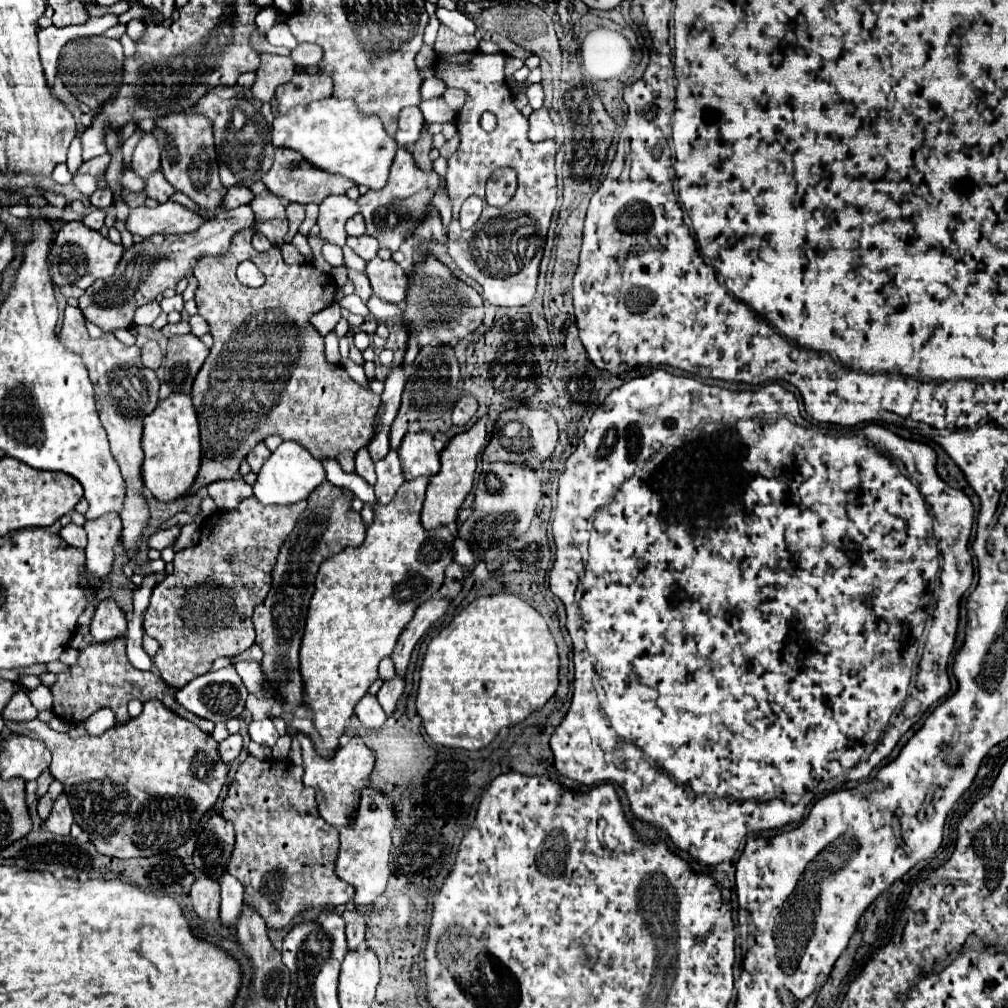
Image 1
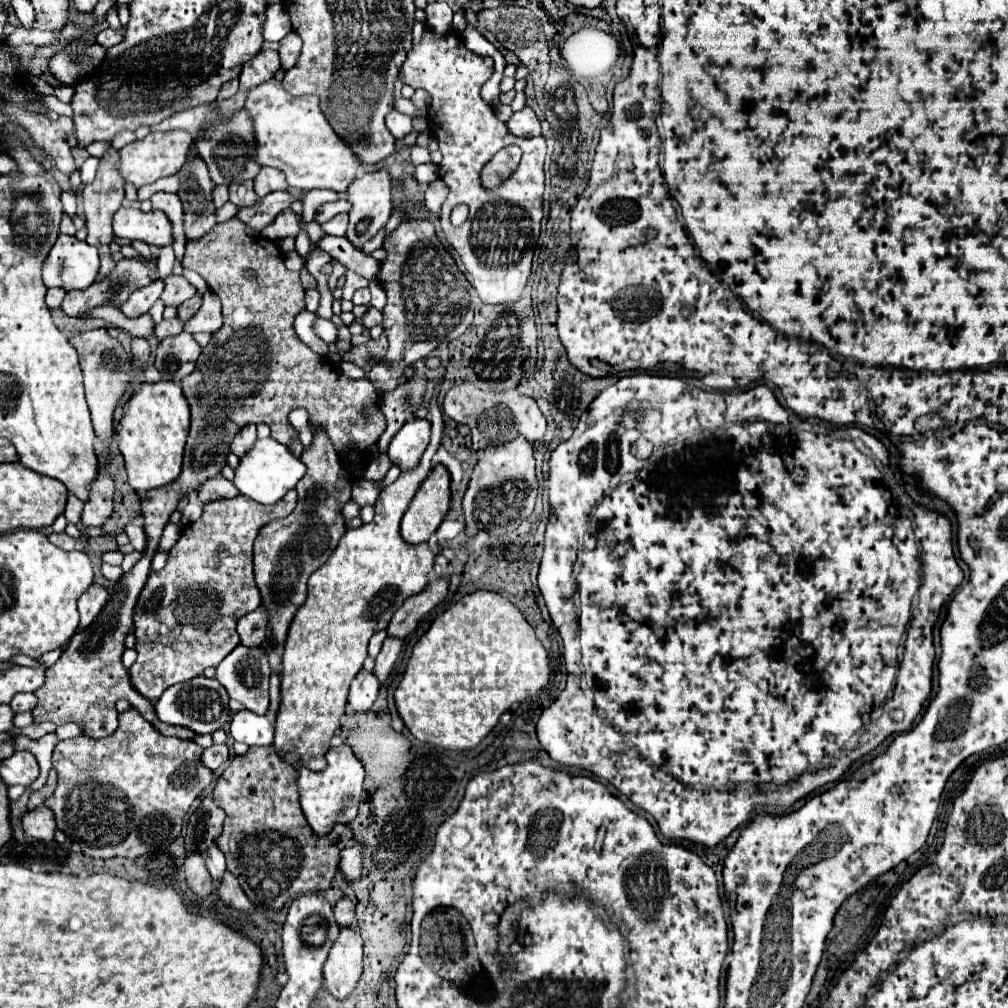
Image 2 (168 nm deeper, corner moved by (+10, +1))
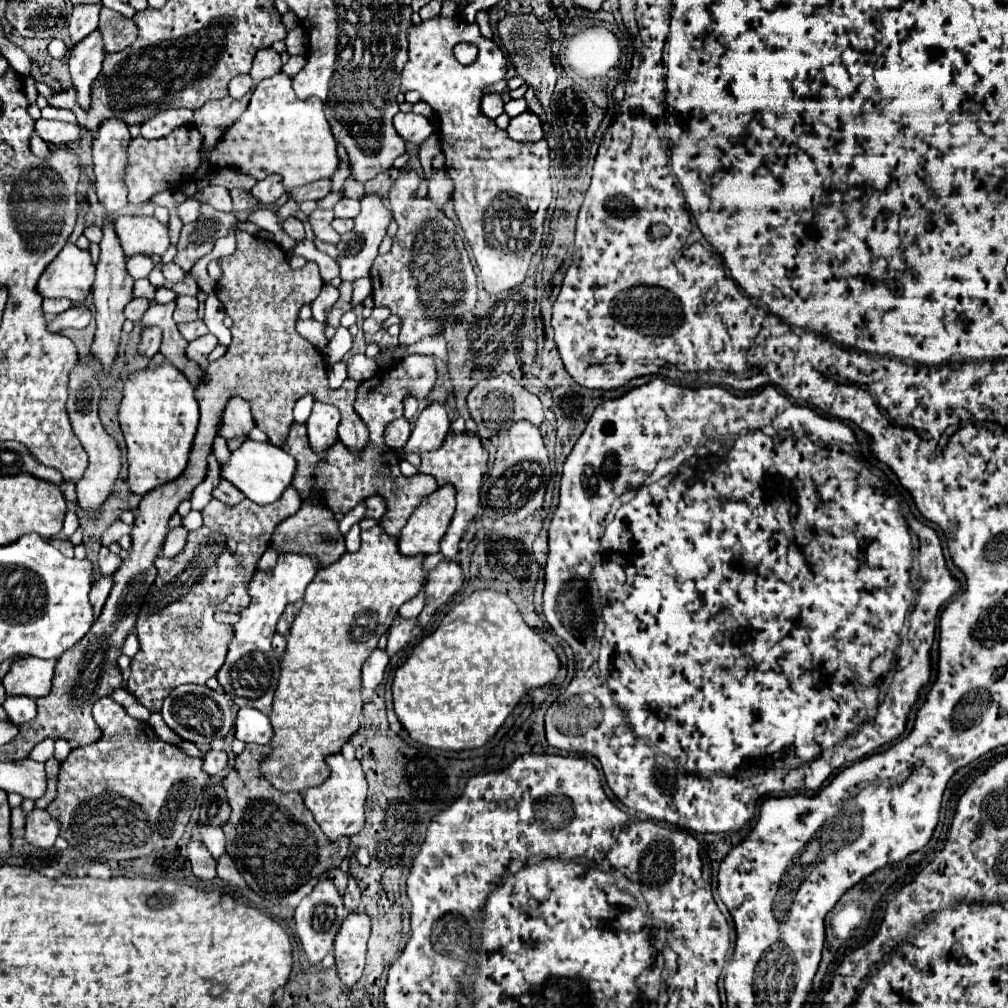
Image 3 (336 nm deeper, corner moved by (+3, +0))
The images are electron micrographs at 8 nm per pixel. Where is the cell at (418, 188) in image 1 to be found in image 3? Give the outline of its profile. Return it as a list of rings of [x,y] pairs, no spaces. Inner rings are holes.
[[[365,195],[361,199],[361,213],[355,217],[355,227],[349,233],[341,235],[341,239],[337,243],[337,251],[339,251],[337,263],[339,263],[339,269],[341,269],[341,273],[339,273],[341,281],[353,283],[359,277],[369,277],[373,261],[379,255],[379,245],[381,245],[381,241],[387,233],[389,221],[391,221],[391,213],[385,209],[385,203],[381,201],[381,197]]]

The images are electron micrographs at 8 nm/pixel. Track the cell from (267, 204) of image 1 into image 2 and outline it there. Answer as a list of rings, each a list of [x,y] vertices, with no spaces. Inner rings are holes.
[[[240,182],[240,184],[230,184],[230,200],[236,206],[252,206],[258,200],[258,194],[254,192],[252,182]]]

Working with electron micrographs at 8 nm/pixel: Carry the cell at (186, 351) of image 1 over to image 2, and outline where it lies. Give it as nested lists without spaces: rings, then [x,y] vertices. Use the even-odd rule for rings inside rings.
[[[176,334],[164,338],[156,348],[154,366],[162,374],[164,380],[182,380],[194,370],[194,364],[200,356],[200,346],[192,338],[192,334]]]

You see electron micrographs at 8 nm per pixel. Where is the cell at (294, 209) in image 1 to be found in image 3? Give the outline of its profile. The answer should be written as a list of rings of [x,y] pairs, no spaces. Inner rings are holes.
[[[287,217],[287,219],[283,221],[283,229],[285,229],[285,233],[289,233],[289,237],[293,237],[293,239],[297,239],[297,241],[303,241],[303,239],[305,239],[303,223],[301,223],[299,219],[295,219],[295,217]]]

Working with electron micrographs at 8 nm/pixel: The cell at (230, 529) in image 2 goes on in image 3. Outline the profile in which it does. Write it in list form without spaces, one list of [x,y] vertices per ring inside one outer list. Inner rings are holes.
[[[287,487],[281,499],[269,505],[257,505],[245,499],[237,507],[225,507],[225,503],[211,499],[203,509],[203,525],[187,535],[187,545],[183,547],[183,551],[179,551],[171,559],[163,555],[155,559],[157,579],[149,587],[149,593],[145,595],[145,601],[137,615],[135,631],[139,639],[139,651],[131,659],[131,677],[127,681],[127,691],[151,713],[161,711],[165,697],[175,687],[185,683],[205,685],[209,677],[217,675],[221,663],[225,661],[225,647],[229,645],[229,635],[233,635],[233,631],[231,625],[217,623],[213,615],[217,611],[241,613],[249,605],[249,595],[245,591],[245,587],[249,585],[249,577],[253,577],[263,551],[269,547],[275,527],[287,517],[295,515],[299,507],[301,497],[295,487]]]

